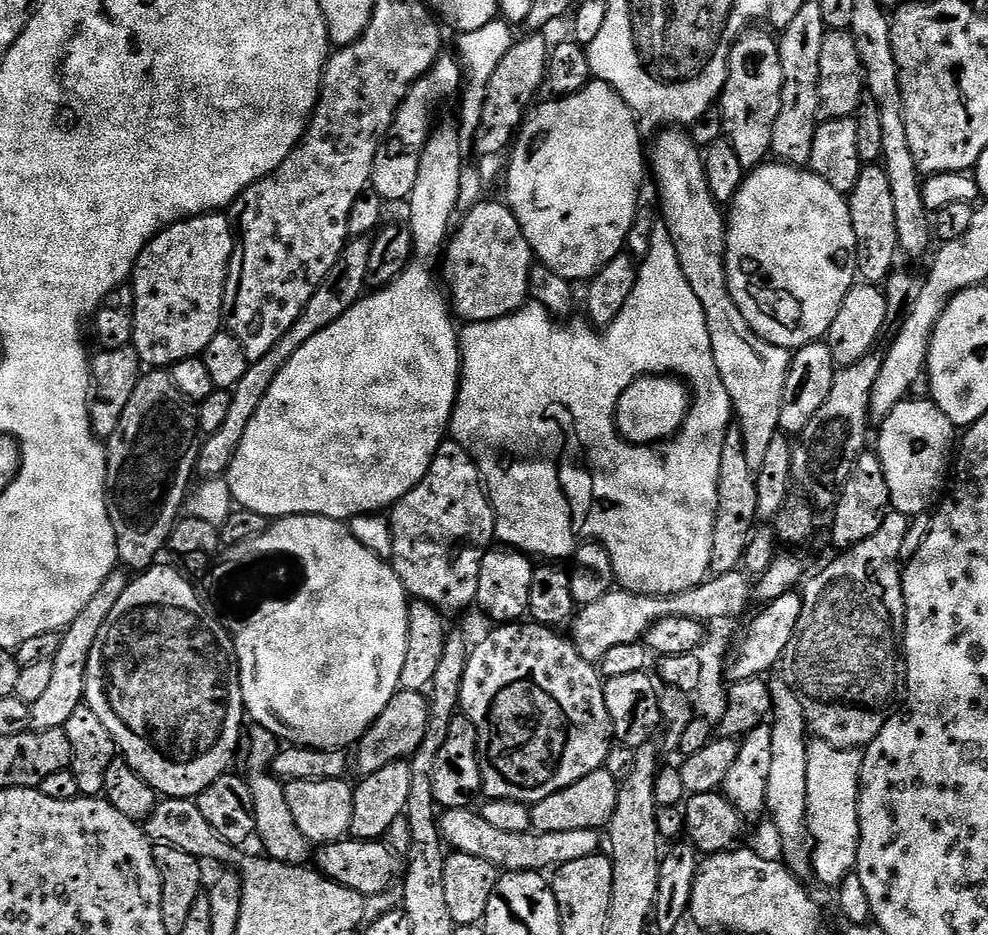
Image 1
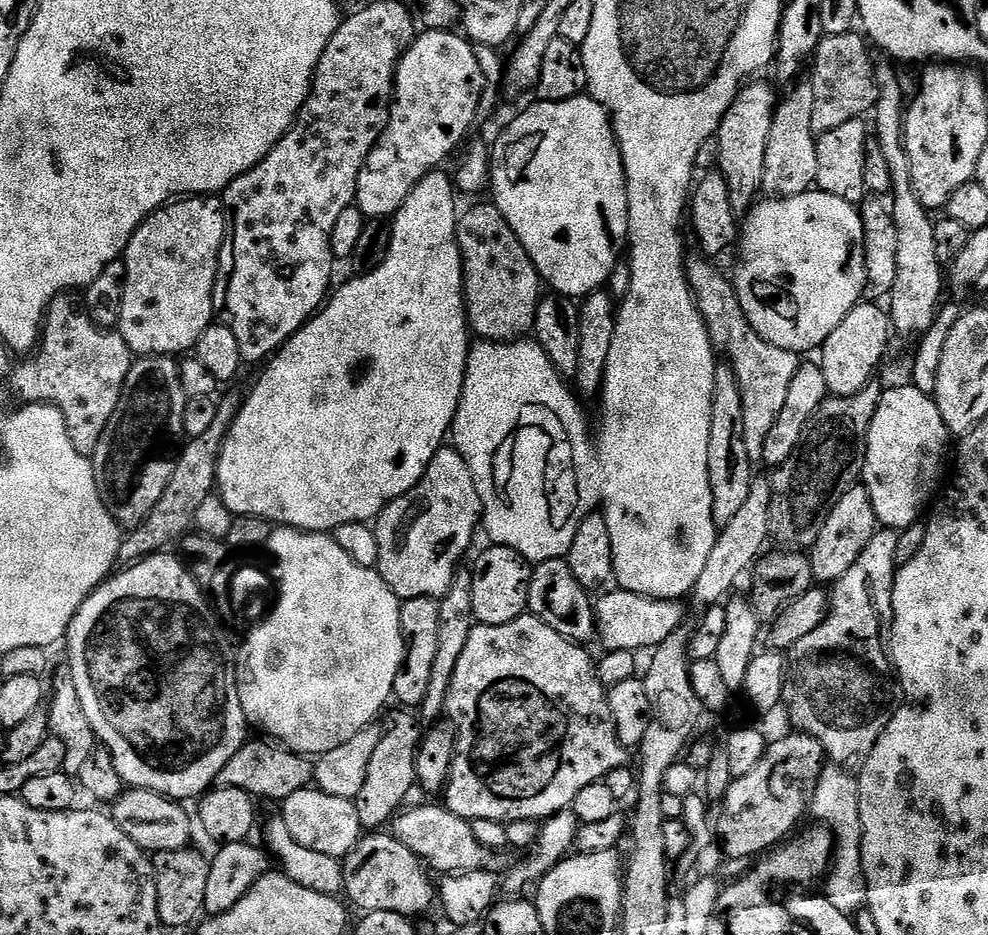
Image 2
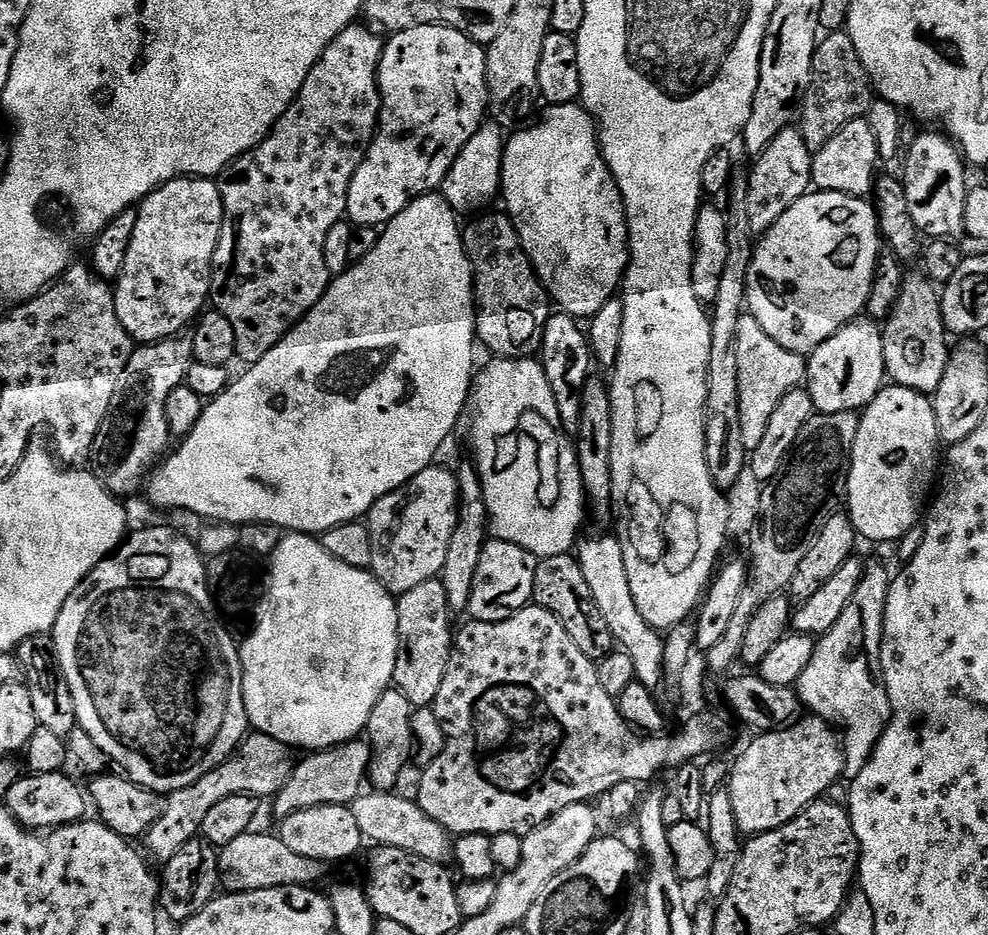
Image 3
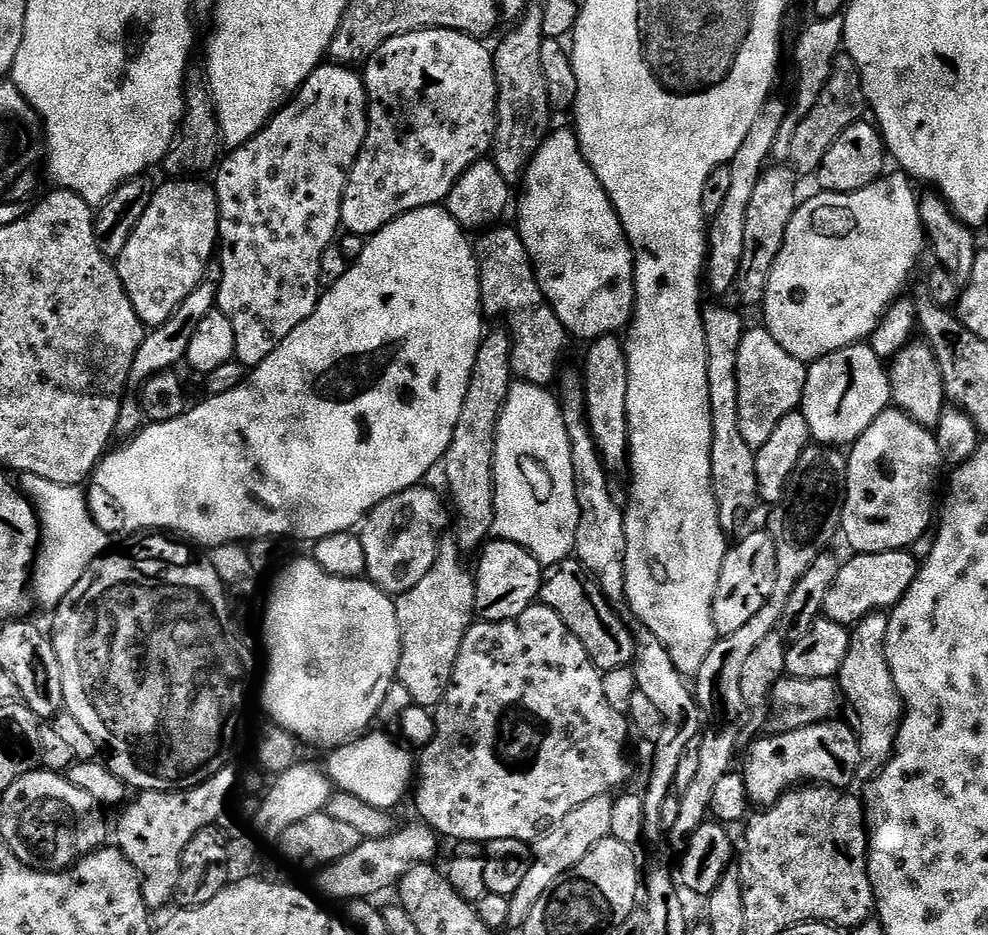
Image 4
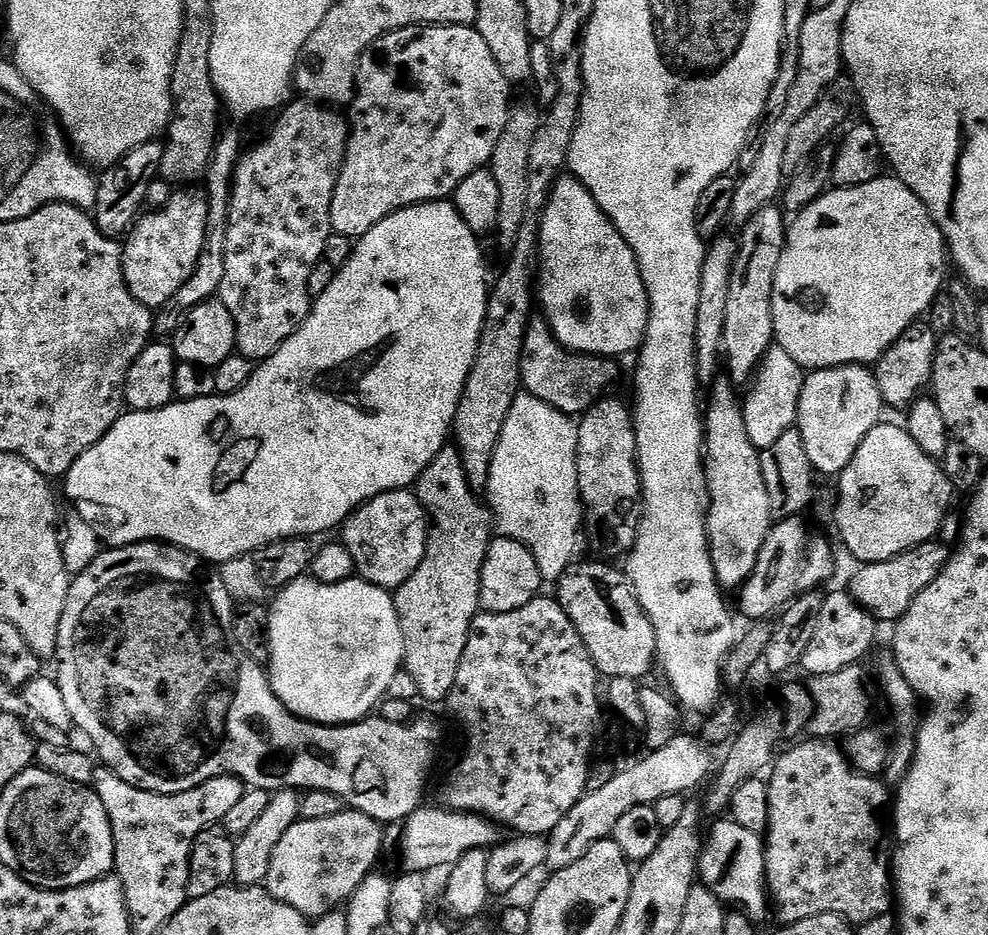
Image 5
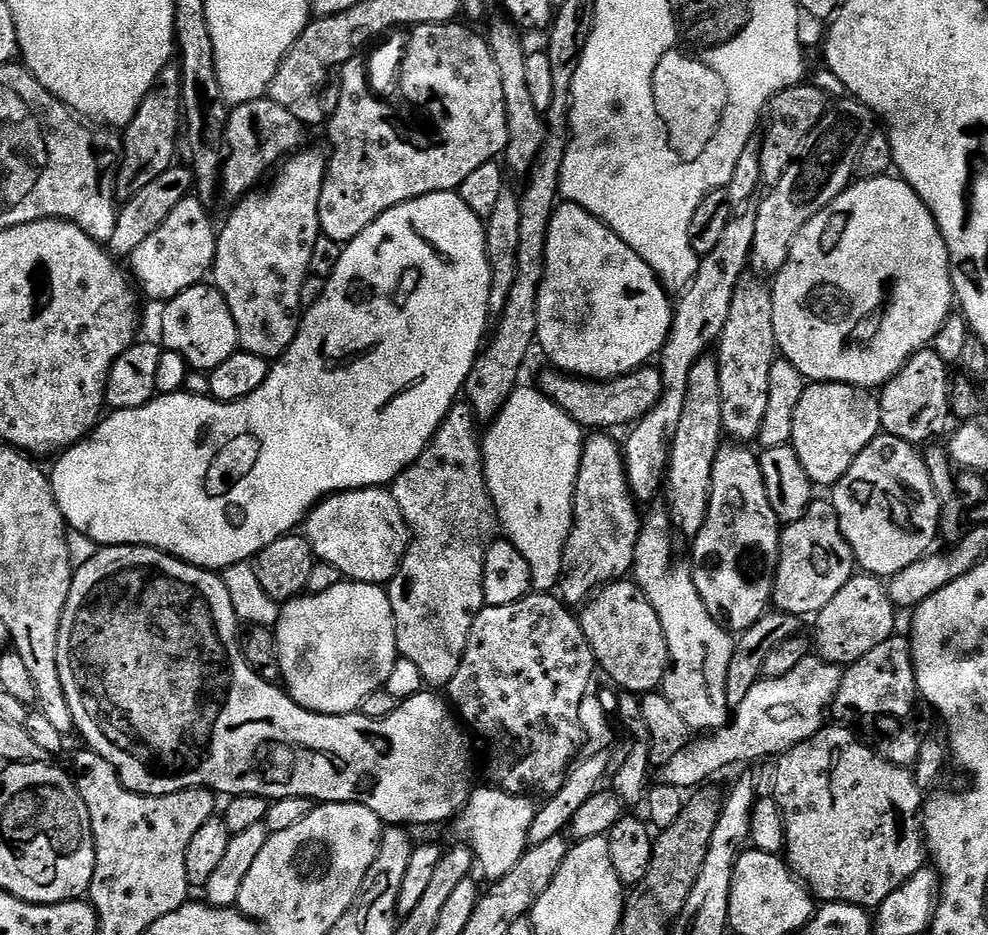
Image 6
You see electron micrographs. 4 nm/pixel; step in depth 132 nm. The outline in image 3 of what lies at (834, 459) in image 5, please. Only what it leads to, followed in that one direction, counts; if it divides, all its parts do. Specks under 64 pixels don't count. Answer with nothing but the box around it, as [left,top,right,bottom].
[806,318,885,413]

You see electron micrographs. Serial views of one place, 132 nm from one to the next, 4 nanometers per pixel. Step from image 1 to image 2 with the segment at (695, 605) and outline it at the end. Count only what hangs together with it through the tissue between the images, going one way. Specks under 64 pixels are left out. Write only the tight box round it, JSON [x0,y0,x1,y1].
[594,591,685,654]

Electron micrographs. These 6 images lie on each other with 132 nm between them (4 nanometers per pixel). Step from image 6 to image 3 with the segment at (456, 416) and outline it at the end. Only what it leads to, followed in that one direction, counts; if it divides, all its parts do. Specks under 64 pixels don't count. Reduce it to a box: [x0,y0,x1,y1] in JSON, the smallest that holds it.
[392,580,454,709]

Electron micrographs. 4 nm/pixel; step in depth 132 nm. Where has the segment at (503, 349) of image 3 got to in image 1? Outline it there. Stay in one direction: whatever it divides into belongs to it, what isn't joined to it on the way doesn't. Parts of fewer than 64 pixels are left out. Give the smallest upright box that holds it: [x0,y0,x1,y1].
[442,202,534,325]

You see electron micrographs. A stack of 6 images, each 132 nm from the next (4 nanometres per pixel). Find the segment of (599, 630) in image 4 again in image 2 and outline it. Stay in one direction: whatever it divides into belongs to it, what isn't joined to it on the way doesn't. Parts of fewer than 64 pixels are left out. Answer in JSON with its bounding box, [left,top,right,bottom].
[528,559,598,646]

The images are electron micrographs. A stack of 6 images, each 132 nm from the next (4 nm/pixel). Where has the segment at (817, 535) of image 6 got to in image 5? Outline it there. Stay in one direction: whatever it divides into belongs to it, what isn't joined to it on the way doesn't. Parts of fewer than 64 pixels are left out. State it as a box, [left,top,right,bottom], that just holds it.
[738,518,836,622]

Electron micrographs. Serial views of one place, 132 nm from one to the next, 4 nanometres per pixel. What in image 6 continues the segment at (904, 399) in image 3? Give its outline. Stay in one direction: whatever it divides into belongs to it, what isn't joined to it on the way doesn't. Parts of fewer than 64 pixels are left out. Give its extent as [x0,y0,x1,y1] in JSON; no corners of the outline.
[830,434,940,578]

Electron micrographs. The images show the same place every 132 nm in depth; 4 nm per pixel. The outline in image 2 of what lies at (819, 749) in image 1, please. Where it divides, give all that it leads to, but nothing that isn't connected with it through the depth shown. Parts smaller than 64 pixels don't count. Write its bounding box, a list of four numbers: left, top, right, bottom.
[810,766,868,917]

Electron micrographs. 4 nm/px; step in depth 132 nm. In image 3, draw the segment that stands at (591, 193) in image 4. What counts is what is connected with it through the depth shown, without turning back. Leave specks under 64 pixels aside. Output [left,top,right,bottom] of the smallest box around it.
[500,103,630,318]

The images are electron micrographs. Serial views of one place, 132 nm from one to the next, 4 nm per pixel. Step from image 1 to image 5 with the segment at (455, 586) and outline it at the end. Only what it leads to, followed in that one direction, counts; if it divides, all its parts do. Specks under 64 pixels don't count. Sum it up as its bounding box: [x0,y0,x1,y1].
[342,488,428,590]

